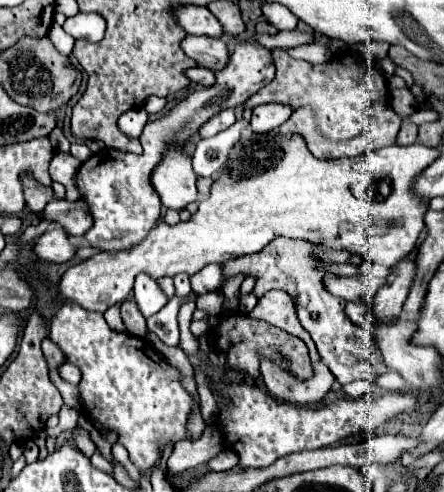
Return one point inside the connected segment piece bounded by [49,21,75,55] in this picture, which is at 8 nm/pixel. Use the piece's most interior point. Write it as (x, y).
(63, 42)

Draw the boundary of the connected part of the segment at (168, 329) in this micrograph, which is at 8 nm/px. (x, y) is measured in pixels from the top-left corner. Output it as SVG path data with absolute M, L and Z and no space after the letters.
M173 297L165 309L161 309L155 317L147 319L147 329L155 333L165 345L179 345L179 325L177 325L177 311L181 299Z

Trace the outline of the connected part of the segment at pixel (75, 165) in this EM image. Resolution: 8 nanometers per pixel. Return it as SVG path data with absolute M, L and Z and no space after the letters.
M57 153L53 157L53 161L51 161L51 169L49 169L51 179L57 181L57 183L61 183L61 185L65 185L65 191L67 191L65 199L67 201L77 201L81 197L79 191L77 191L77 187L75 187L77 185L75 175L77 175L79 167L81 167L81 161L77 161L69 153Z

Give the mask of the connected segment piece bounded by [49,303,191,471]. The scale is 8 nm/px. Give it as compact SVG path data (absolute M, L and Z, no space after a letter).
M77 303L57 305L49 337L83 373L79 391L87 415L119 433L119 443L125 445L139 471L153 467L159 459L159 447L185 439L191 397L179 381L179 371L161 359L149 343L113 331L101 313L91 313Z

